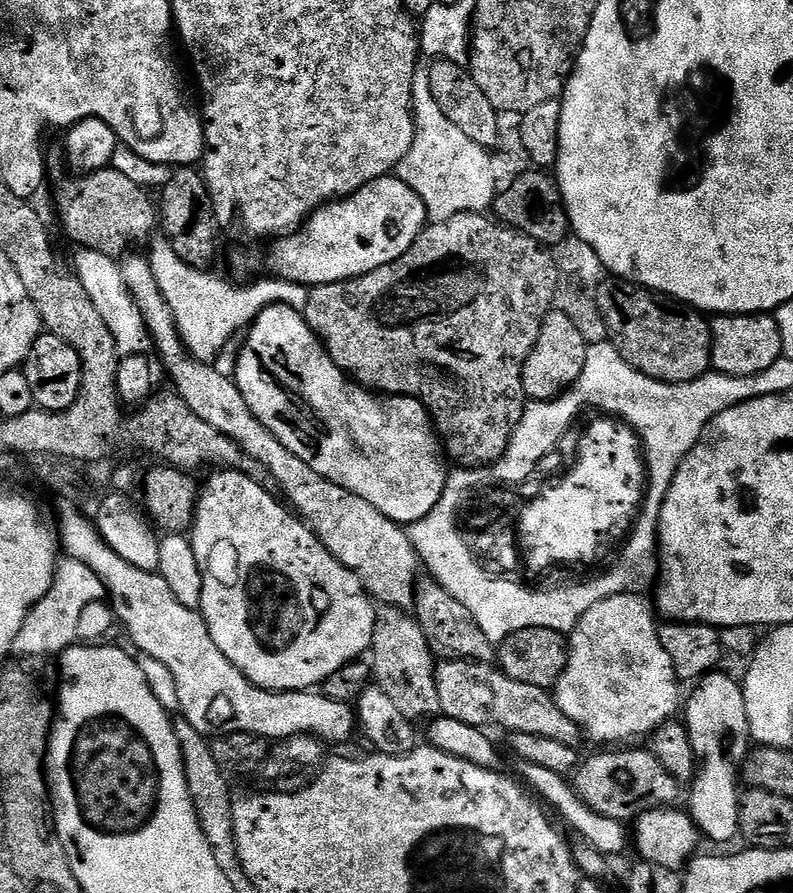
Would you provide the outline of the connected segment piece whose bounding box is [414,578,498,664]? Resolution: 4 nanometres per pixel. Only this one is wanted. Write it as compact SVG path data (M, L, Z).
M417 579L414 615L424 628L433 653L473 660L479 664L492 664L497 659L497 645L490 638L486 638L486 634L482 634L482 626L474 622L474 614L470 614L470 610L466 610L466 606L462 606L462 602L458 602L458 598L454 598L454 594L450 594L437 580Z

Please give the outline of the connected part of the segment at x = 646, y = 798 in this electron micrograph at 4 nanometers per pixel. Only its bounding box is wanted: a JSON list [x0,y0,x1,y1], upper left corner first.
[574,746,681,822]

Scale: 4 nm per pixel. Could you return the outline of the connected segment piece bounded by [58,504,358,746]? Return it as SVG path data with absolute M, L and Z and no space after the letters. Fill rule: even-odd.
M64 504L60 508L60 528L58 524L58 540L69 557L84 563L101 579L107 592L115 619L128 631L130 639L136 643L137 653L158 658L170 674L174 674L174 682L178 685L178 702L183 719L198 730L206 738L215 738L245 732L246 734L258 734L269 742L289 740L292 736L314 736L325 745L344 744L355 733L358 721L352 704L343 704L327 700L319 691L306 692L267 692L265 688L259 688L251 684L248 679L214 646L214 638L210 638L210 630L206 626L204 617L195 608L182 606L178 598L174 598L174 590L166 586L166 578L162 578L159 572L147 572L138 570L138 566L130 566L130 562L118 558L110 546L100 537L95 523L81 513L81 509L75 504Z

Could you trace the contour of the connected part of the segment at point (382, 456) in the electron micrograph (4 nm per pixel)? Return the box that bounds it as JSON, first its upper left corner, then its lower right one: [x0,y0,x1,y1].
[235,306,450,526]

